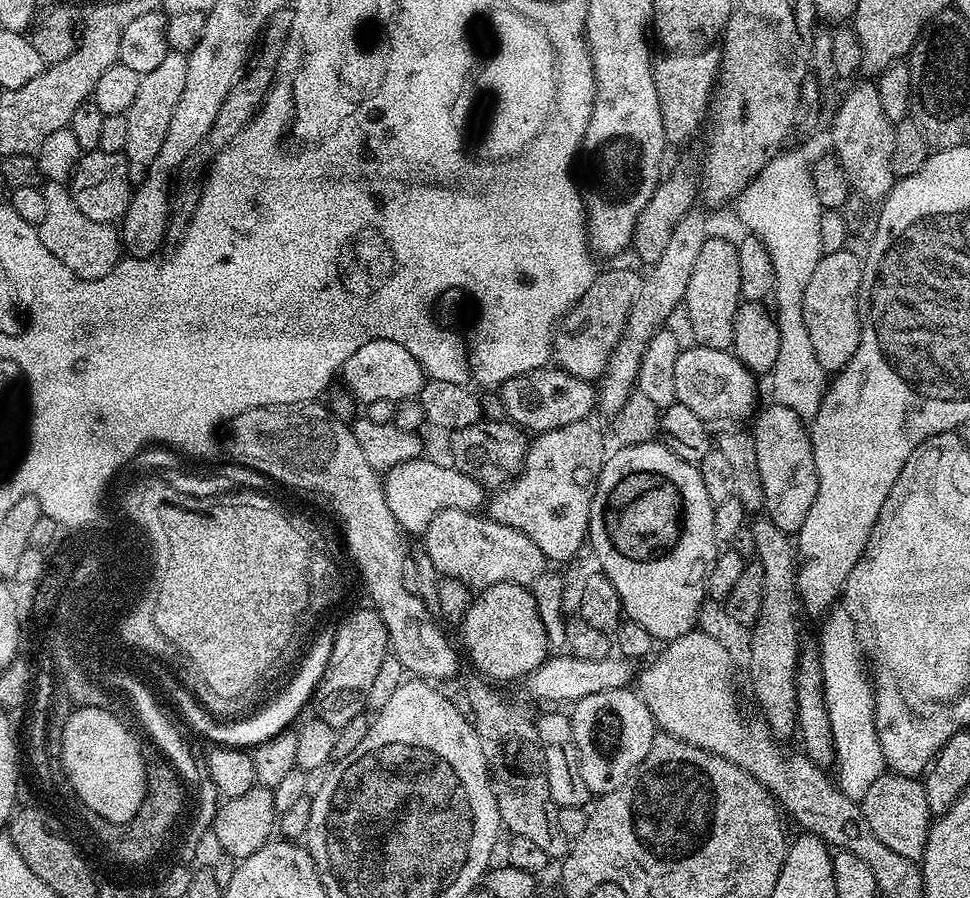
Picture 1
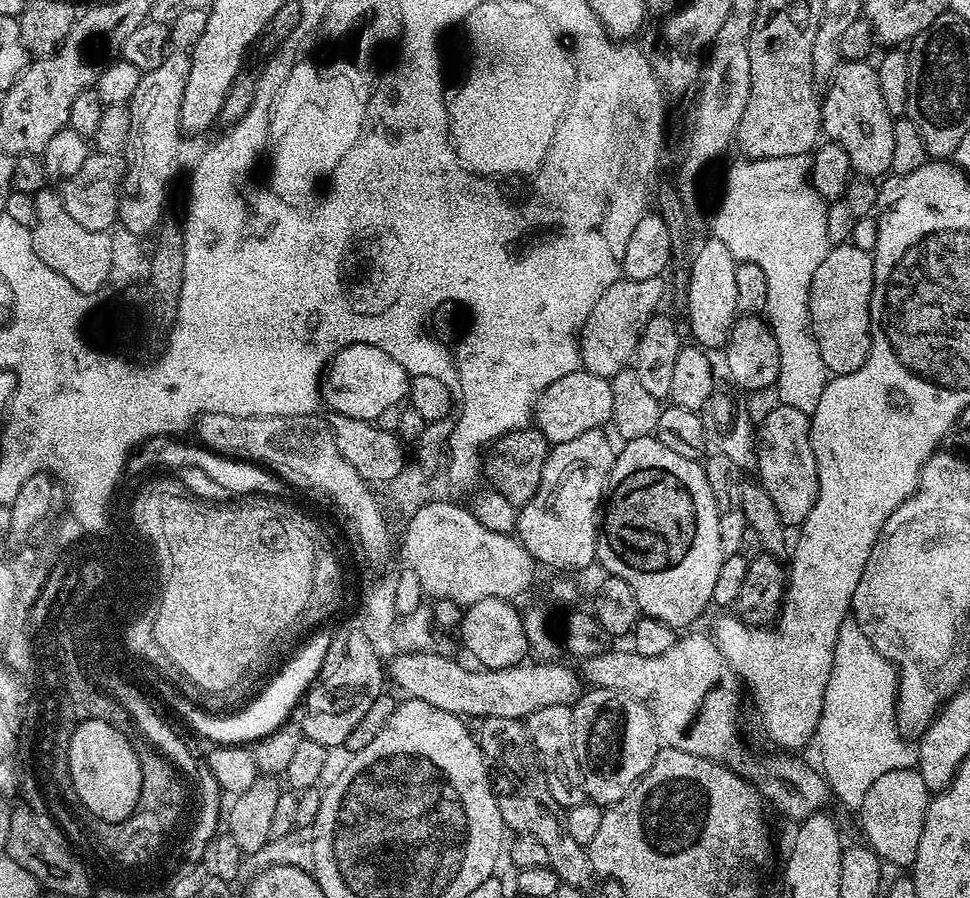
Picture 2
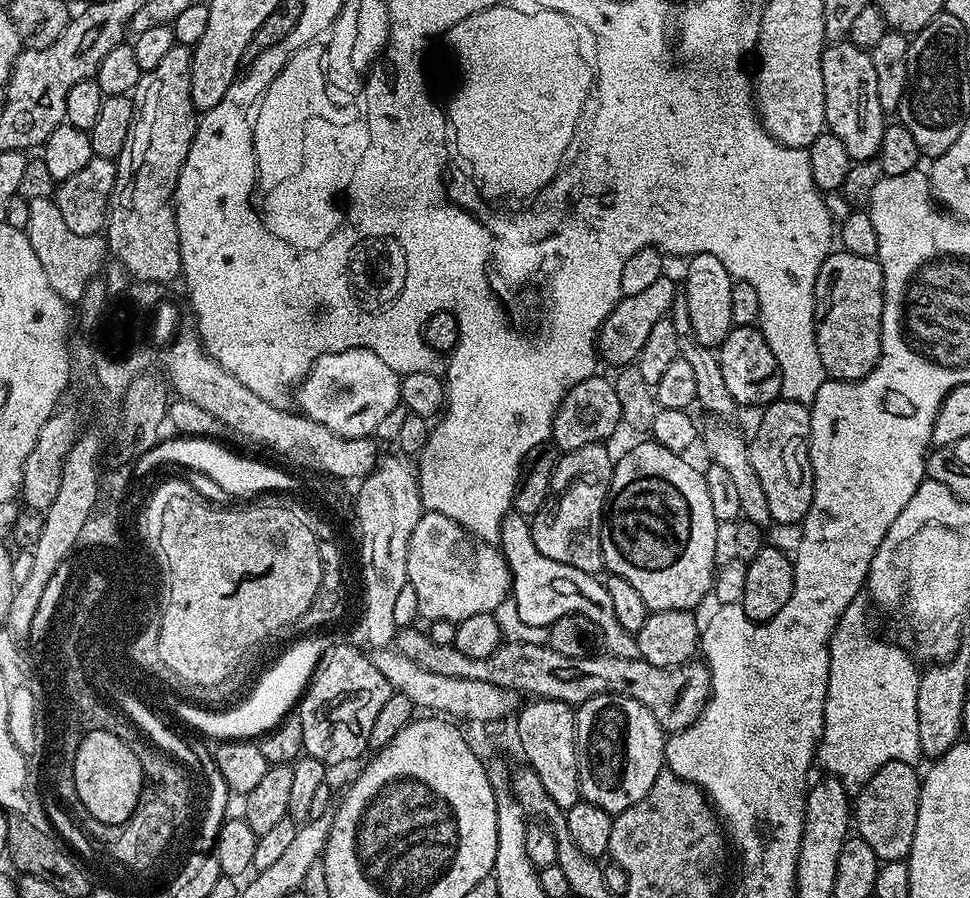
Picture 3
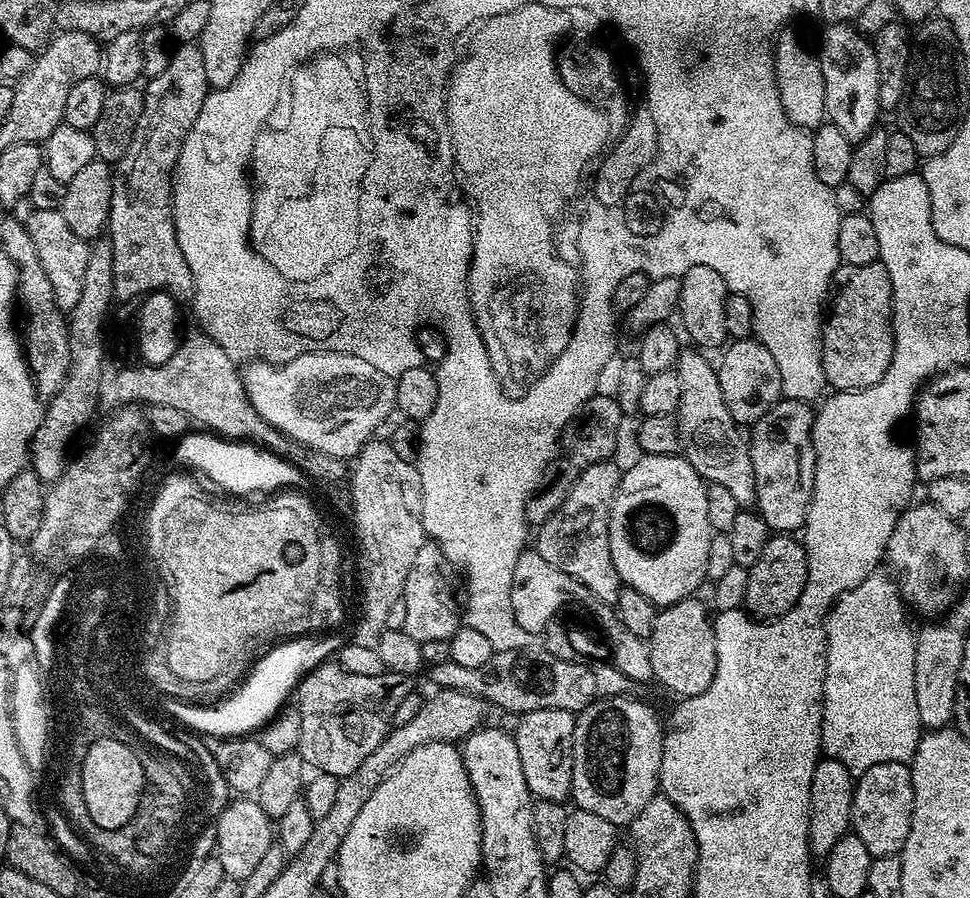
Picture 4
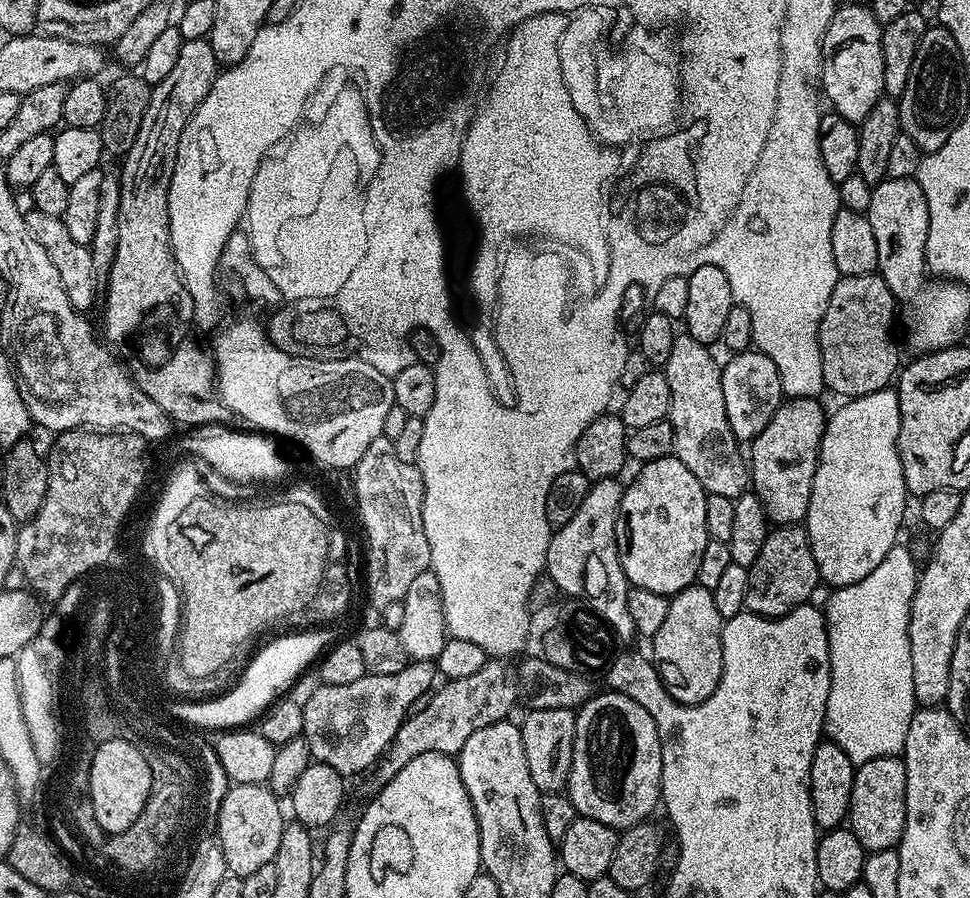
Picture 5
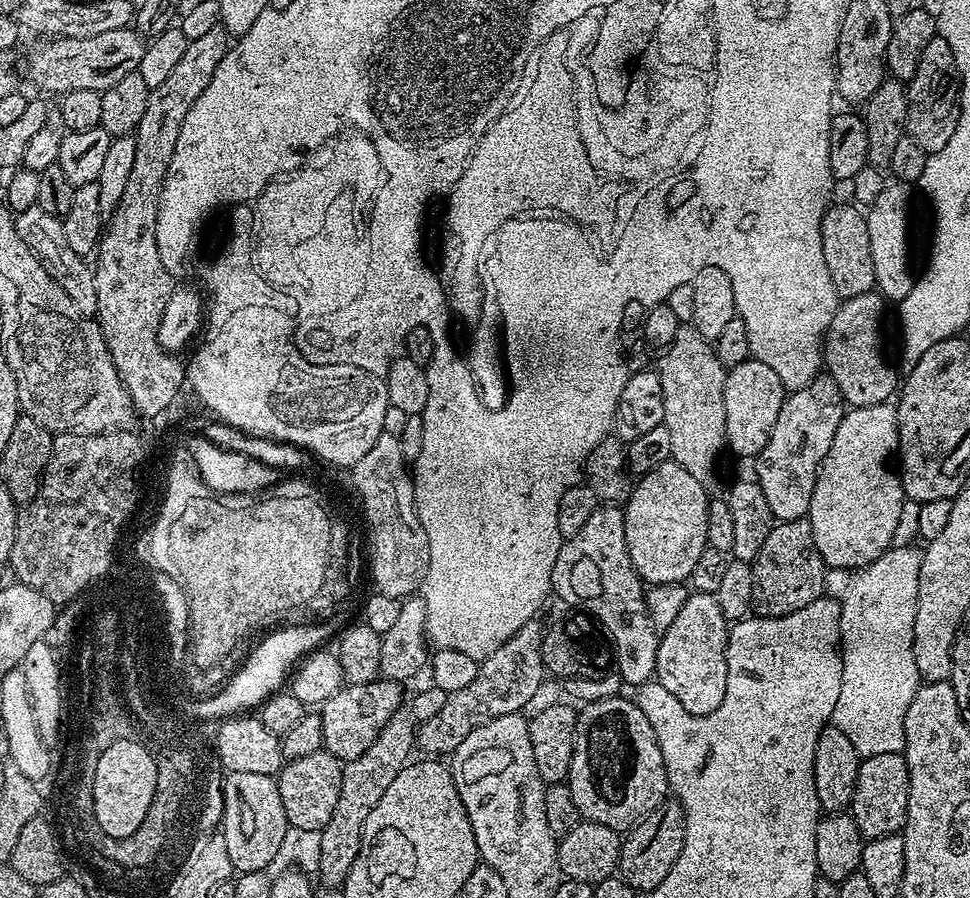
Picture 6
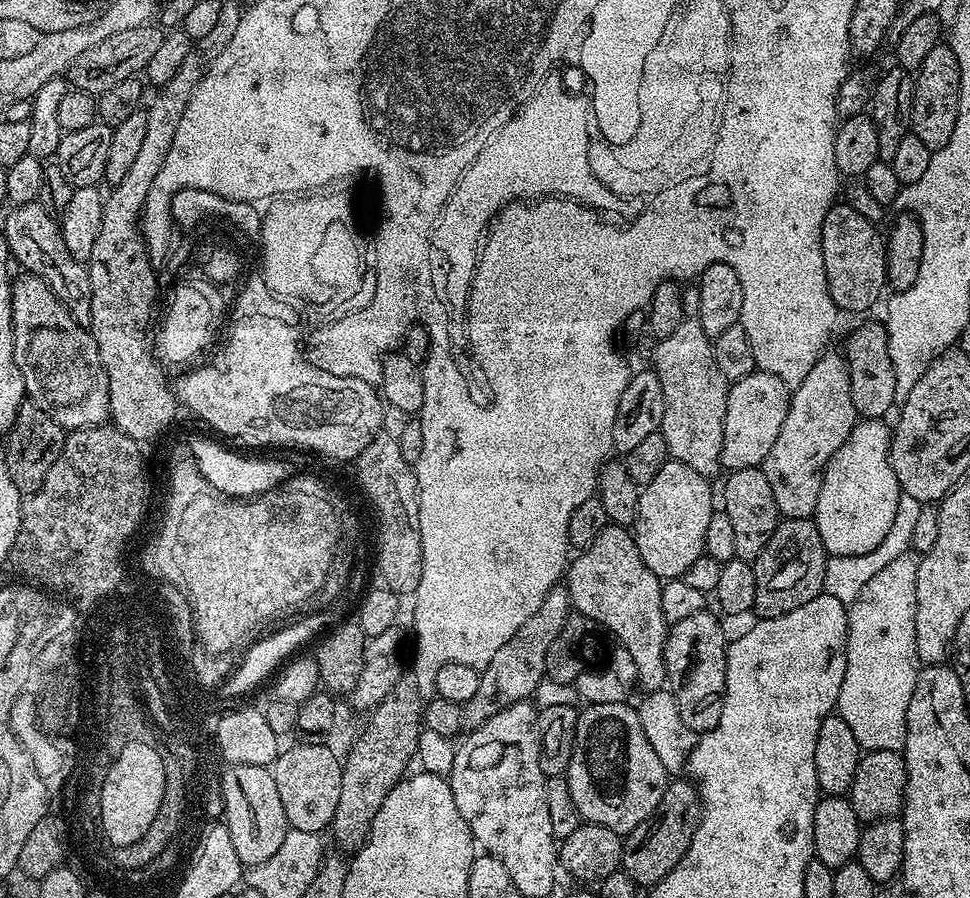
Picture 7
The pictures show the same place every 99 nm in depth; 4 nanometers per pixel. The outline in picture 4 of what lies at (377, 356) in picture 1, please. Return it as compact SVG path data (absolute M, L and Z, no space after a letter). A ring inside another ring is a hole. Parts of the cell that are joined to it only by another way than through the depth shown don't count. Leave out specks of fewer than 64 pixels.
M303 352L285 364L252 362L245 368L245 394L261 418L292 442L306 444L314 452L323 452L324 446L332 448L332 442L322 444L320 440L324 434L334 434L334 420L344 420L344 412L374 406L396 407L395 379L345 352Z

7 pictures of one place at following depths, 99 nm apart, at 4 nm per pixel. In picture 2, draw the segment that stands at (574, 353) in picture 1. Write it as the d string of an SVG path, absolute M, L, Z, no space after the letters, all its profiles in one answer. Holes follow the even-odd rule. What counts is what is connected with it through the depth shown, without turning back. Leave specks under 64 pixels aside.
M664 276L615 280L602 294L602 298L598 298L593 312L586 318L580 330L580 362L583 371L610 378L618 374L618 370L629 367L630 361L636 355L638 338L642 338L642 330L648 319L657 315L659 308L656 307L664 294L666 296Z

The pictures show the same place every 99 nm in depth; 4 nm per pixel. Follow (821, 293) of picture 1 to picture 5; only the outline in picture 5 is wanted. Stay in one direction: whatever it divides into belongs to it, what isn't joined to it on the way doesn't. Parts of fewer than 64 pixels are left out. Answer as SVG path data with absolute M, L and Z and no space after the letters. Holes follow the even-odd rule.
M876 272L840 277L834 286L834 294L830 294L830 302L826 302L826 314L822 314L818 333L822 354L822 378L829 393L832 391L844 396L840 398L865 396L889 387L897 379L902 361L900 352L896 349L896 340L892 337L892 323L895 320L897 323L898 301L890 286L886 286L884 279Z

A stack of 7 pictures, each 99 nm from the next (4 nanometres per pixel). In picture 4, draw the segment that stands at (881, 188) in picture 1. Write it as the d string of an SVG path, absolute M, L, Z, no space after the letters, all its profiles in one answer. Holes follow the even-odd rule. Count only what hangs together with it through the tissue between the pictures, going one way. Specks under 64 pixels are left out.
M855 23L828 24L820 40L818 59L826 86L824 110L827 119L850 141L861 140L877 127L882 113L878 102L878 58L871 39Z

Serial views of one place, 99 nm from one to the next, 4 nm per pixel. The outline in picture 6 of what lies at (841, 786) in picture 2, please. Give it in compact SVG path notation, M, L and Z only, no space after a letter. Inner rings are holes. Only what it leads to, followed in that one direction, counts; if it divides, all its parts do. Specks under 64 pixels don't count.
M905 499L898 530L894 530L893 547L882 553L873 564L867 564L853 575L846 568L828 568L824 573L824 596L844 601L840 604L840 657L842 658L842 690L834 705L831 723L846 738L858 755L863 758L874 754L903 753L906 710L921 686L920 671L914 666L914 614L918 610L918 574L922 566L922 552L918 547L904 548L918 537L918 510L915 500Z

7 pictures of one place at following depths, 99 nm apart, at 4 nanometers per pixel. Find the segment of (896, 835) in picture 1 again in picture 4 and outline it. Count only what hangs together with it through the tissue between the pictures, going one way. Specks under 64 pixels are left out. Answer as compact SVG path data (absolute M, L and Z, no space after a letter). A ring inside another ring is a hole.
M878 762L870 770L859 773L852 790L851 831L862 838L873 858L899 856L910 838L910 822L914 814L914 782L912 769L902 762Z

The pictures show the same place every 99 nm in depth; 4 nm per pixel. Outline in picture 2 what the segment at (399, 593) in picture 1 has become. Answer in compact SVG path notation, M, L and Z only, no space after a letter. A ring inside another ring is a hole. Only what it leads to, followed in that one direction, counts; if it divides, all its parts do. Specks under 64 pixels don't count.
M210 414L201 416L195 421L195 439L209 452L227 456L232 460L249 461L256 456L284 473L288 480L296 484L311 485L324 488L339 500L348 511L348 516L356 520L357 528L364 537L365 548L377 558L386 558L390 548L390 532L381 511L381 503L372 503L377 496L373 485L363 480L338 450L338 442L332 433L327 419L319 415L311 416L227 416L226 414Z

